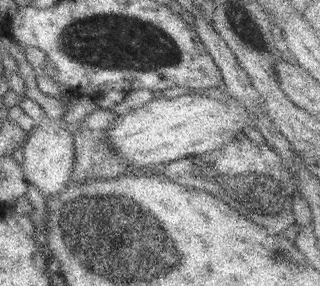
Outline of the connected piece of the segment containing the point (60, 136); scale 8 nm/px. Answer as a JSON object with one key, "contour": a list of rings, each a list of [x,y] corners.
{"contour":[[[44,119],[36,122],[28,132],[22,149],[24,162],[21,170],[27,183],[32,183],[43,196],[56,195],[66,189],[74,159],[71,131],[60,120]]]}

